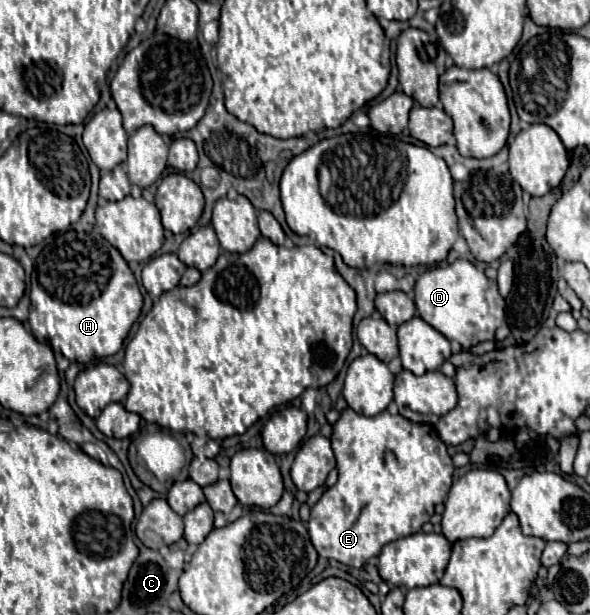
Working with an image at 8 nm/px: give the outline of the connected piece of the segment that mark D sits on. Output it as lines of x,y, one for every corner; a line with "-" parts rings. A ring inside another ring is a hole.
456,259
452,265
442,265
422,273
414,287
414,303
420,317
440,331
446,339
470,349
482,341
492,341
496,329
504,323
504,297
498,293
496,281
490,281
484,271
476,269
468,259

